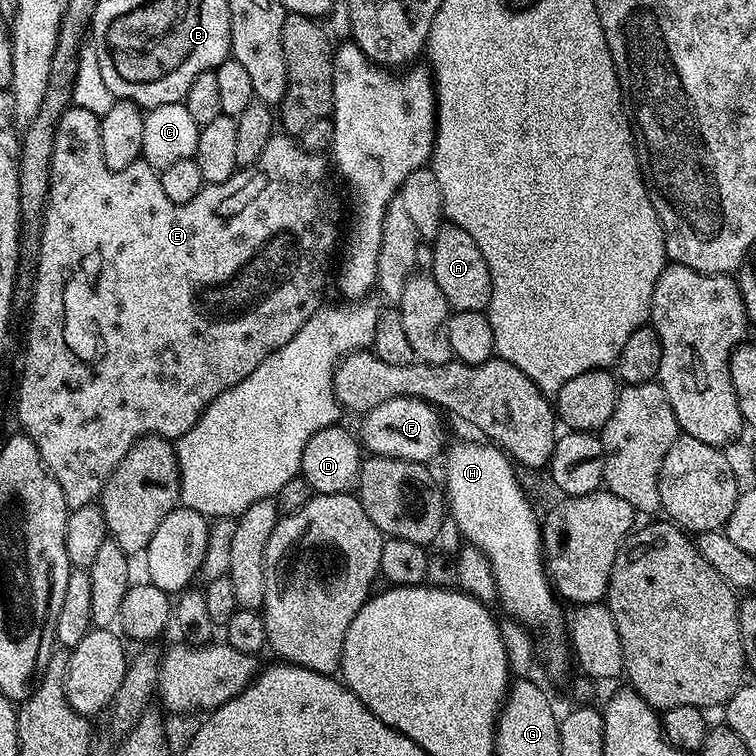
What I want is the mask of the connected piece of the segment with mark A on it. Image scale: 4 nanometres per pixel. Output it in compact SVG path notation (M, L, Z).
M448 222L445 228L440 228L436 232L436 237L430 240L433 254L433 266L430 271L432 281L442 290L442 298L446 298L449 309L452 312L484 312L487 309L492 297L492 283L490 282L490 270L470 234L462 230L458 225Z

